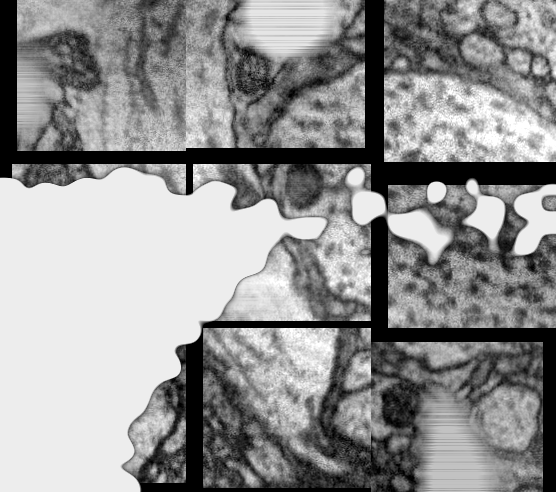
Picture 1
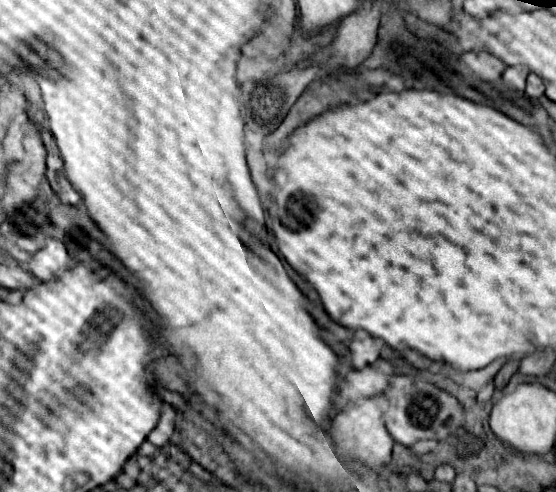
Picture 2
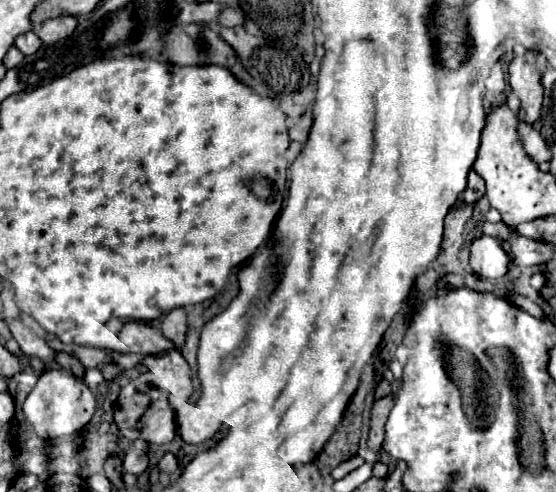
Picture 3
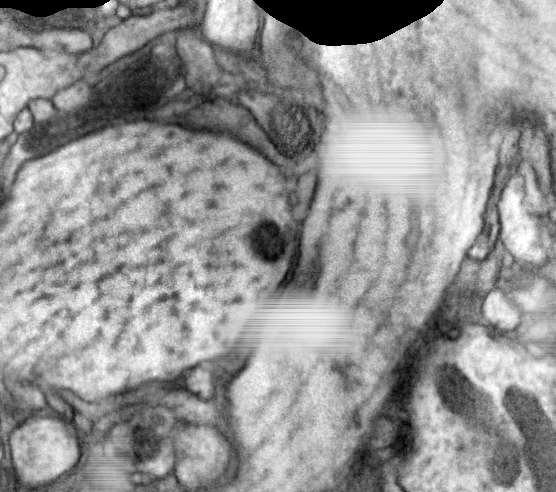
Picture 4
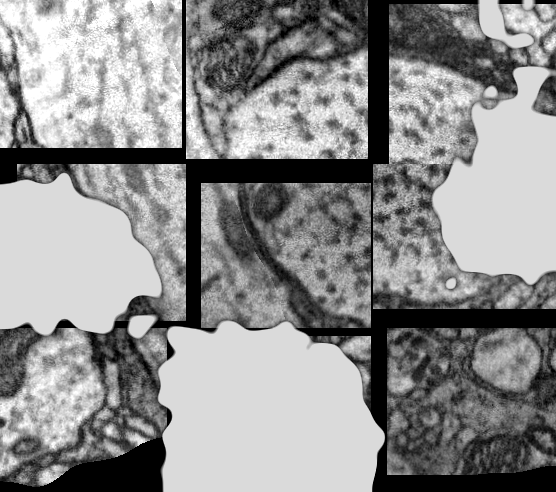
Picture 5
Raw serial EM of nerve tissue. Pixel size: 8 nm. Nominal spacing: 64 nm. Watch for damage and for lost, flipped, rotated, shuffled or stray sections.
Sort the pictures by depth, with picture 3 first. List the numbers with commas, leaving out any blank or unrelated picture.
3, 5, 4, 2, 1

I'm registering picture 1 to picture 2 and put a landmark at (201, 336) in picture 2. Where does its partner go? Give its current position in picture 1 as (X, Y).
(227, 349)

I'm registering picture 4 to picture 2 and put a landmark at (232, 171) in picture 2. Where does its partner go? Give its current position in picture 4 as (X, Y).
(328, 197)

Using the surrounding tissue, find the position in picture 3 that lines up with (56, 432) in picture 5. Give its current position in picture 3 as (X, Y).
(431, 471)

